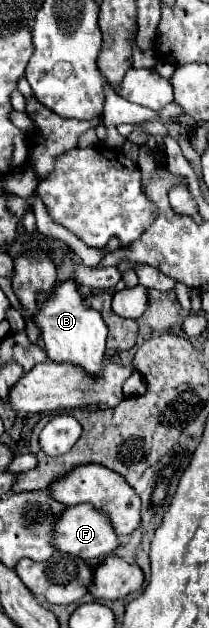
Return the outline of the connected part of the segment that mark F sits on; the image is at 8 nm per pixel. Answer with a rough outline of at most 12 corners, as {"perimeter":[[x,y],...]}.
{"perimeter":[[89,503],[67,507],[53,547],[89,559],[119,541],[105,513]]}

